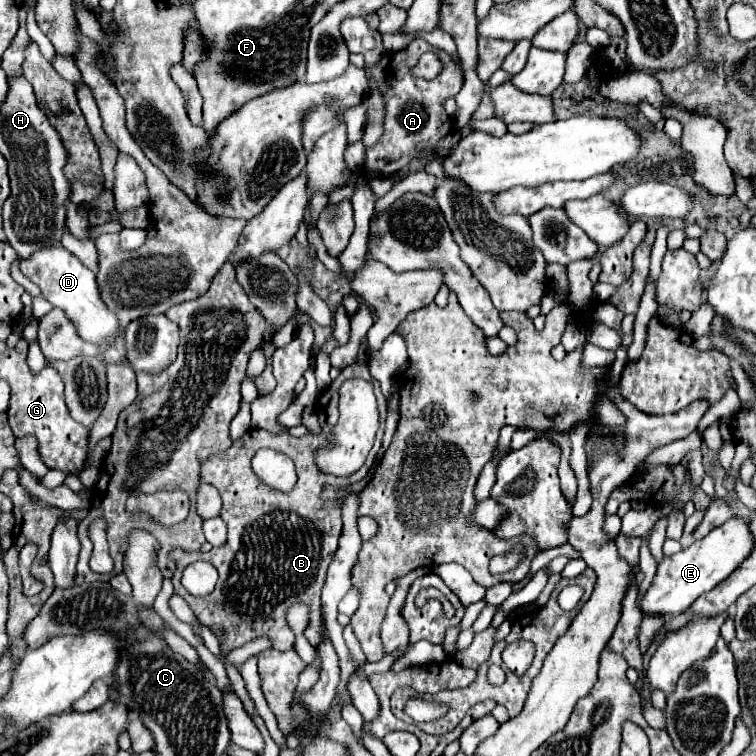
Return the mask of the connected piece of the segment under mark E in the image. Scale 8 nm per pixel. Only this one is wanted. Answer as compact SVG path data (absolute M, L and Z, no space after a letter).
M736 516L730 518L722 526L714 528L706 538L700 538L682 552L662 560L652 586L642 598L640 610L646 614L682 614L690 610L700 594L716 588L722 580L726 580L752 554L752 550L754 538L748 520Z

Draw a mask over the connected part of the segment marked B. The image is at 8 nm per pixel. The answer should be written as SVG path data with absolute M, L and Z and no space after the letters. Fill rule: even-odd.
M354 362L340 372L340 376L318 396L320 400L314 406L314 412L322 424L320 436L304 436L294 438L288 432L284 434L270 434L266 430L248 430L242 438L234 440L234 444L218 454L208 456L200 466L200 478L206 484L212 484L222 498L220 518L228 524L228 542L224 548L212 548L208 554L202 552L182 552L176 560L176 572L172 576L172 584L178 596L182 596L192 612L198 616L200 624L208 628L220 628L224 632L222 638L222 654L242 646L244 642L258 638L262 634L274 640L276 650L290 650L294 646L294 632L288 628L284 618L284 600L300 600L312 606L312 620L304 630L308 642L316 648L326 638L326 628L322 622L320 610L320 592L326 582L326 570L332 562L332 556L338 550L338 538L342 534L342 516L336 514L336 502L322 502L320 492L326 484L334 486L348 486L356 480L362 480L374 458L382 446L384 434L384 420L386 420L386 398L380 392L380 382L370 376L368 366ZM346 378L368 378L374 384L374 393L378 398L378 412L380 412L380 428L376 434L376 442L366 458L364 466L350 474L350 476L334 476L324 474L318 470L316 452L318 448L326 446L326 438L332 436L332 430L338 422L338 390ZM260 448L274 448L284 452L296 464L298 482L292 492L276 492L270 490L266 484L258 482L250 460ZM198 560L210 562L218 570L216 588L206 596L192 596L182 588L180 576L182 570Z

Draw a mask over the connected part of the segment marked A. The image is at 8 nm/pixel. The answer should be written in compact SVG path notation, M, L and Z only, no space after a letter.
M416 38L408 44L408 48L400 50L400 52L386 52L384 58L380 58L380 64L376 64L370 70L372 78L376 80L380 92L386 98L386 120L384 120L382 138L378 140L378 144L372 150L366 152L368 160L366 160L364 172L368 178L380 178L380 176L386 178L386 176L396 174L416 156L418 146L426 144L426 152L434 152L436 144L454 132L454 122L446 114L444 102L448 98L454 98L460 92L460 88L464 84L462 66L458 62L454 62L454 58L450 54L436 48L434 52L444 62L444 70L440 72L440 76L436 76L434 80L410 76L410 68L418 64L422 52L426 52L426 50L432 50L432 46L424 38Z

